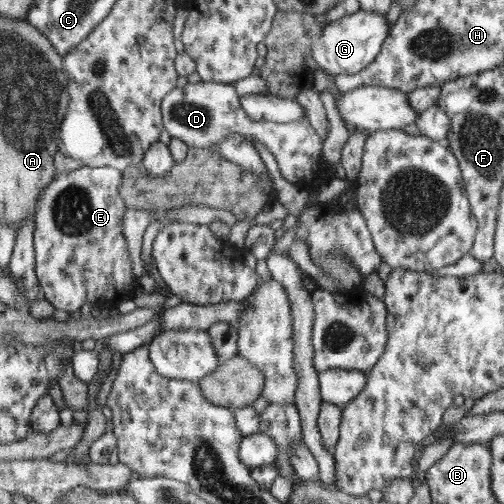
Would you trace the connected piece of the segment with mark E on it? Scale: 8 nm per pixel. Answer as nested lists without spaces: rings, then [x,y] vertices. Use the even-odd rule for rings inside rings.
[[[82,166],[76,168],[74,171],[60,172],[59,177],[55,178],[55,181],[44,189],[42,196],[36,206],[35,214],[35,271],[39,277],[40,286],[43,287],[43,298],[48,300],[56,310],[66,310],[70,314],[80,310],[86,302],[93,303],[96,306],[98,300],[102,304],[110,302],[106,298],[98,298],[98,296],[129,296],[133,297],[136,292],[140,292],[140,283],[132,273],[132,260],[130,260],[130,250],[128,249],[128,242],[124,237],[124,233],[121,231],[122,220],[124,219],[124,211],[128,210],[129,206],[127,202],[124,202],[123,195],[120,194],[120,186],[123,185],[124,170],[118,170],[116,167],[87,167]]]

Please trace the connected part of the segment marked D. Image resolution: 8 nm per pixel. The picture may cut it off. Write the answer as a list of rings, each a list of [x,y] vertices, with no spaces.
[[[218,82],[188,83],[184,88],[176,88],[163,98],[163,125],[171,138],[178,138],[194,148],[212,148],[230,136],[240,134],[248,142],[260,142],[277,160],[280,174],[300,190],[308,192],[318,189],[334,175],[329,165],[322,159],[322,136],[310,125],[308,117],[287,123],[252,119],[239,101],[239,93],[233,84]]]

